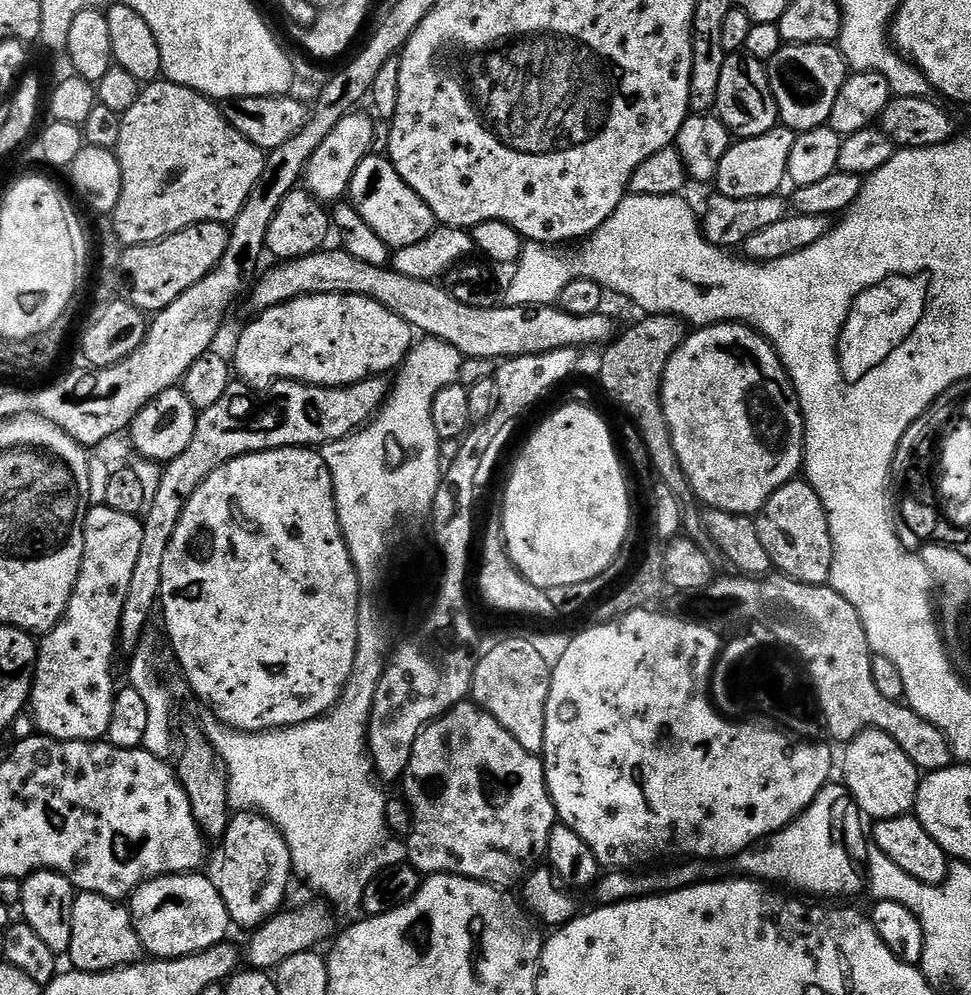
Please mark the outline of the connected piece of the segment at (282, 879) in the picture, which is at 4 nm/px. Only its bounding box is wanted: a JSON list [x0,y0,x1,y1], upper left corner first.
[214,812,293,930]

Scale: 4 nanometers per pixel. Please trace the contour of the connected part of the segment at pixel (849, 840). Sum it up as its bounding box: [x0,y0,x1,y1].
[734,782,870,896]

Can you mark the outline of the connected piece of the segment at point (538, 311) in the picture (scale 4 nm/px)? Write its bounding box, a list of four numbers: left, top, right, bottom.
[256,250,614,362]

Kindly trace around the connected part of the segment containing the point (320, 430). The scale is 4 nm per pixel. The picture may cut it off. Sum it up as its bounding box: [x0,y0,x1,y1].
[119,375,390,649]

